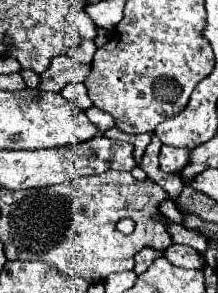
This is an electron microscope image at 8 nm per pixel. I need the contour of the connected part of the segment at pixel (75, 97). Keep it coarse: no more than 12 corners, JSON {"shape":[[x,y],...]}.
{"shape":[[83,83],[67,85],[63,93],[83,111],[93,105]]}

